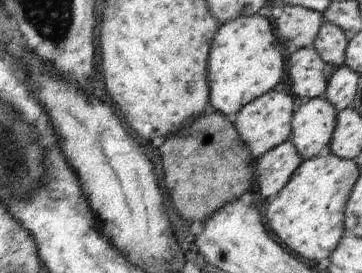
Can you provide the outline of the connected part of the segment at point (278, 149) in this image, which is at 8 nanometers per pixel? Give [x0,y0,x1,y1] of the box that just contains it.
[254,139,301,197]

